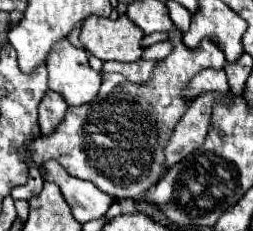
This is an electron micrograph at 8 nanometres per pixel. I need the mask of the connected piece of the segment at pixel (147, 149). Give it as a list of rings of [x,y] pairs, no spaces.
[[[172,29],[168,41],[172,43],[172,53],[156,63],[148,83],[138,85],[120,73],[102,73],[102,87],[96,99],[82,107],[68,107],[62,123],[50,135],[28,139],[18,149],[18,157],[24,163],[32,161],[40,173],[46,161],[56,159],[72,177],[92,181],[116,199],[142,197],[158,183],[164,171],[164,145],[188,107],[182,95],[188,81],[202,69],[222,69],[226,63],[222,49],[210,39],[202,39],[196,49],[186,49],[180,31]]]

